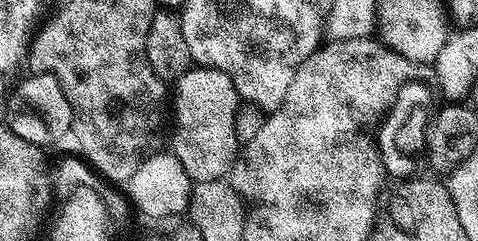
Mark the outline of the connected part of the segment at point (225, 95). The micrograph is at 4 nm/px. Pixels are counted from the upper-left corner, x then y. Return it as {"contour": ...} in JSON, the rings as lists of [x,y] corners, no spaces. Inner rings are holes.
{"contour":[[[196,66],[188,70],[174,83],[174,118],[176,114],[176,135],[172,138],[171,153],[175,154],[182,166],[192,178],[193,183],[209,182],[224,178],[236,162],[241,149],[241,139],[236,139],[236,113],[242,107],[240,94],[234,88],[230,76],[221,70],[212,70],[209,66]]]}

